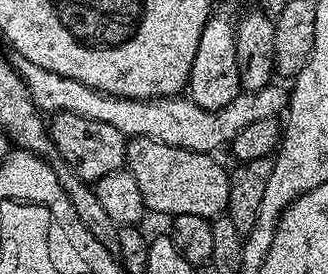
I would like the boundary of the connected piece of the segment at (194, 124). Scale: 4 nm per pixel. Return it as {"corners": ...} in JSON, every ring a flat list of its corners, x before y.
{"corners":[[19,58,16,66,22,80,26,82,32,101,43,113,59,111,76,113,94,121,104,121,104,125,113,125,114,128,120,129,122,135,130,139,152,137,152,141,164,141,164,145,176,145,180,149,193,151,217,152,217,147,225,148,229,145,236,137,236,133,244,129,244,125,253,125,255,121,281,116,288,107,287,88,285,86,282,88,278,81,271,81,264,89,242,91,219,111,206,111,188,97,125,99,119,95,109,95,96,87,72,81,72,77,60,77,60,73,40,69,40,65,32,65,32,61,24,58]]}

